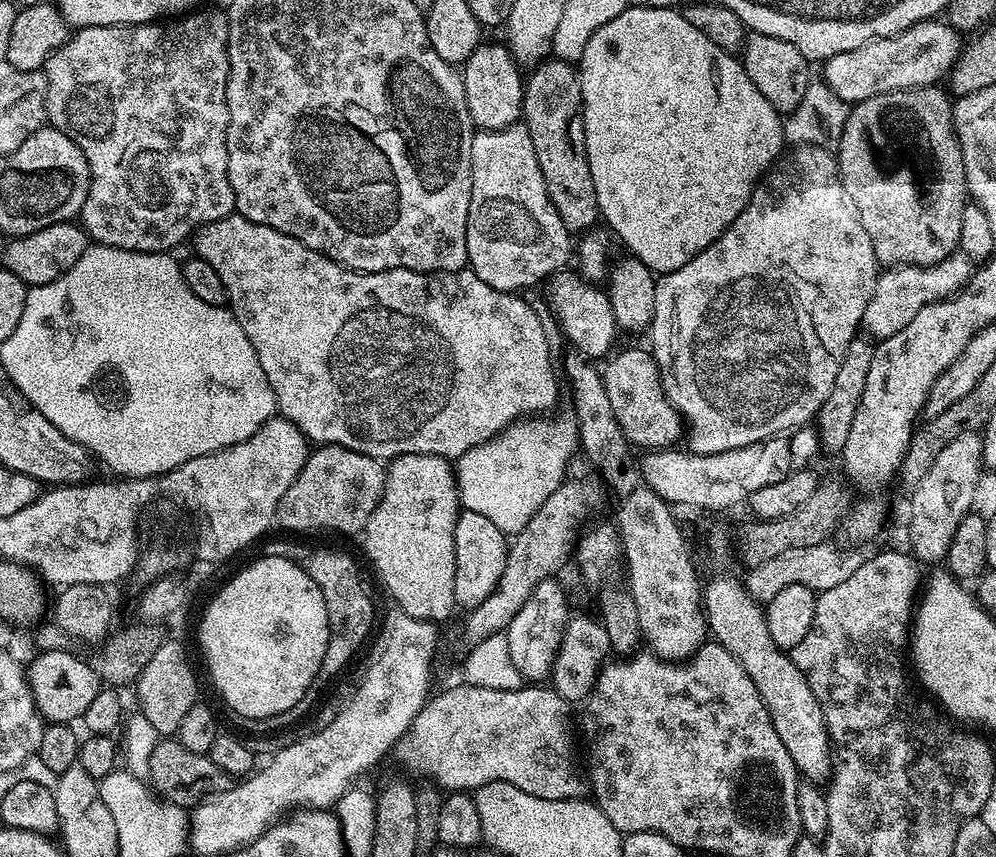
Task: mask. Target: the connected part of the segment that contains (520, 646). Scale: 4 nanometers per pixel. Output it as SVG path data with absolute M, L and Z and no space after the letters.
M554 578L540 582L504 631L510 658L513 659L514 666L518 667L521 677L528 682L544 682L551 677L554 658L560 649L562 634L568 623L568 598L557 582Z

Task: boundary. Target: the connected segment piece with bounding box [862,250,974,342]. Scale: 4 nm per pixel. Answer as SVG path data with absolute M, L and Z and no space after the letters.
M959 250L953 252L942 262L925 268L918 266L885 267L877 275L874 294L870 302L866 302L866 310L862 314L863 331L876 342L898 334L898 330L902 330L902 326L907 326L914 319L914 314L922 310L922 306L930 306L930 302L938 302L945 300L947 296L955 296L967 284L973 271L972 260L962 255Z

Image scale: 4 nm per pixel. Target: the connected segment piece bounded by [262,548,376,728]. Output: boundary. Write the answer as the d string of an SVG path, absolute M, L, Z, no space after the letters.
M316 548L308 556L308 561L303 561L303 568L314 582L318 582L318 590L322 590L322 598L326 602L326 618L328 619L328 645L326 654L322 658L322 666L310 682L306 694L302 694L302 702L294 702L290 710L282 710L282 714L274 714L270 718L262 718L264 728L280 728L280 724L288 724L288 720L296 720L308 704L312 704L312 696L316 696L316 688L324 684L324 680L330 684L337 679L340 671L348 664L348 659L364 644L368 635L371 637L372 623L376 620L376 608L364 589L364 580L360 577L360 568L356 560L348 552L339 552L336 548Z

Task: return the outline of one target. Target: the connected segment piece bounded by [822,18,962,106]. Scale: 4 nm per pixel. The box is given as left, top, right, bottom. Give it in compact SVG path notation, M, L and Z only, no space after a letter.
M933 18L930 20L923 20L922 22L918 22L914 26L910 26L906 30L902 30L896 36L881 36L878 40L871 40L870 42L866 42L862 46L858 46L854 50L846 50L842 54L834 54L834 58L830 58L829 60L823 61L822 68L824 68L824 76L822 76L823 83L828 85L829 90L835 94L838 98L842 98L845 104L851 106L854 104L861 104L863 100L866 98L874 98L878 94L882 94L883 92L897 92L898 90L902 90L903 88L927 88L929 86L935 85L937 83L936 80L940 75L947 73L952 64L955 63L957 56L960 55L962 51L962 36L961 33L957 32L955 28L952 27L951 24L945 22L940 18Z

